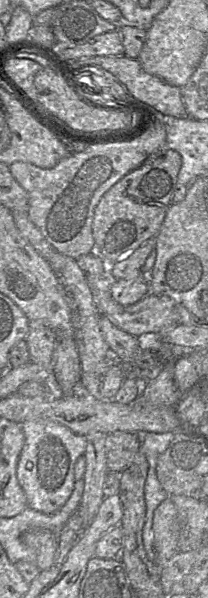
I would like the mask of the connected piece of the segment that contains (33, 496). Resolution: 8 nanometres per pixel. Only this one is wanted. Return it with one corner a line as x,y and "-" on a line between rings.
31,420
21,423
21,428
25,435
25,442
20,453
16,475
17,480
27,498
27,508
52,514
62,508
70,498
74,485
74,466
77,459
83,456
86,450
86,440
84,436
73,433
67,427
48,420

